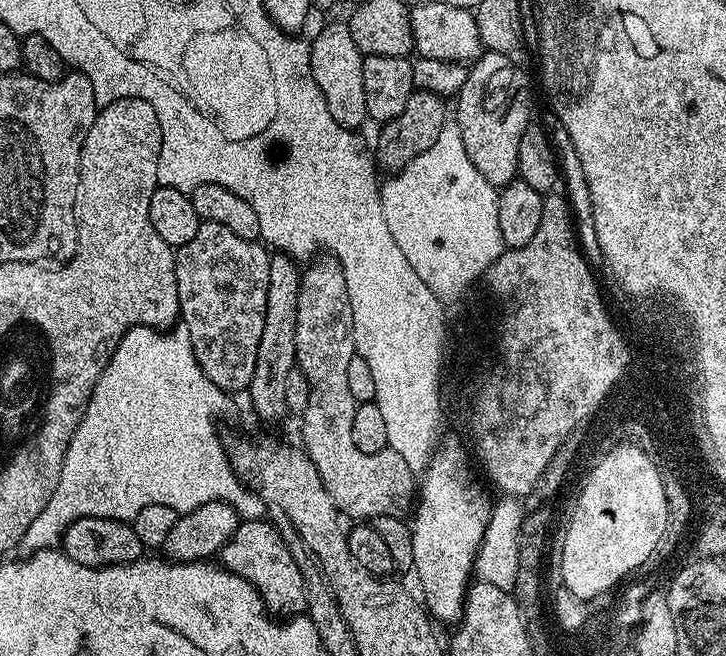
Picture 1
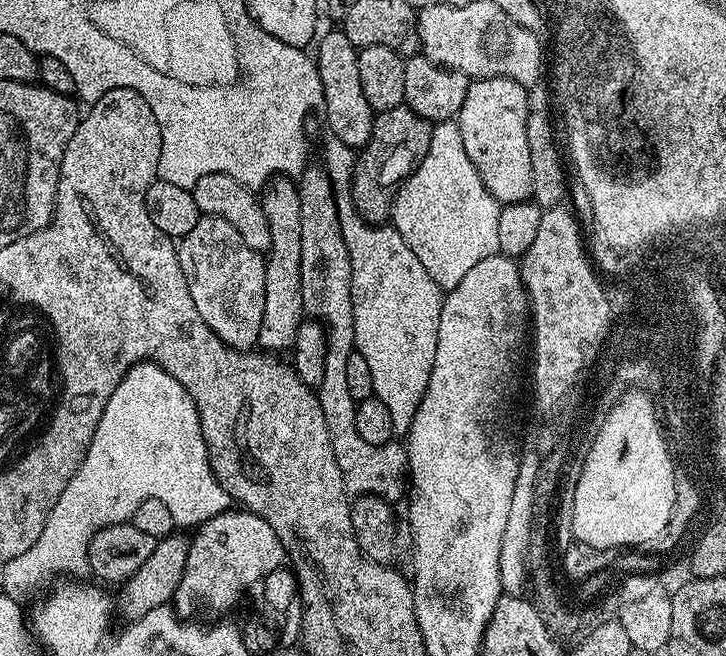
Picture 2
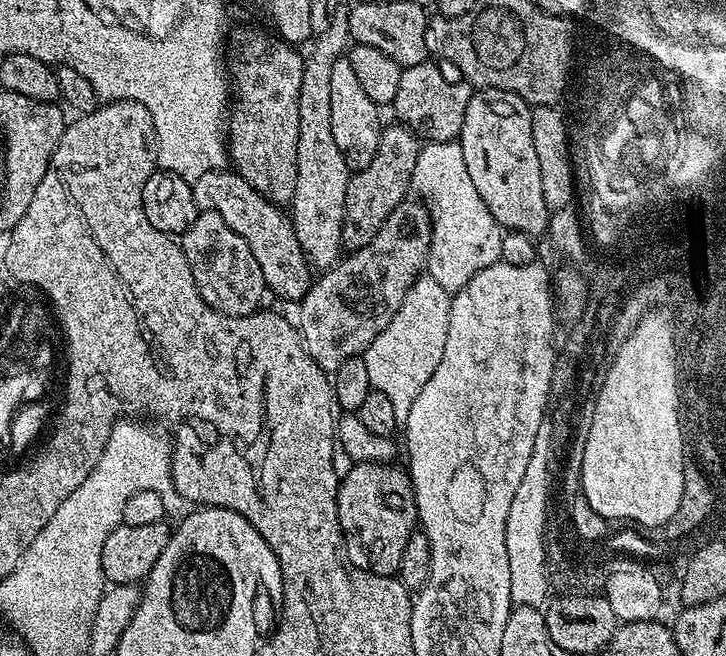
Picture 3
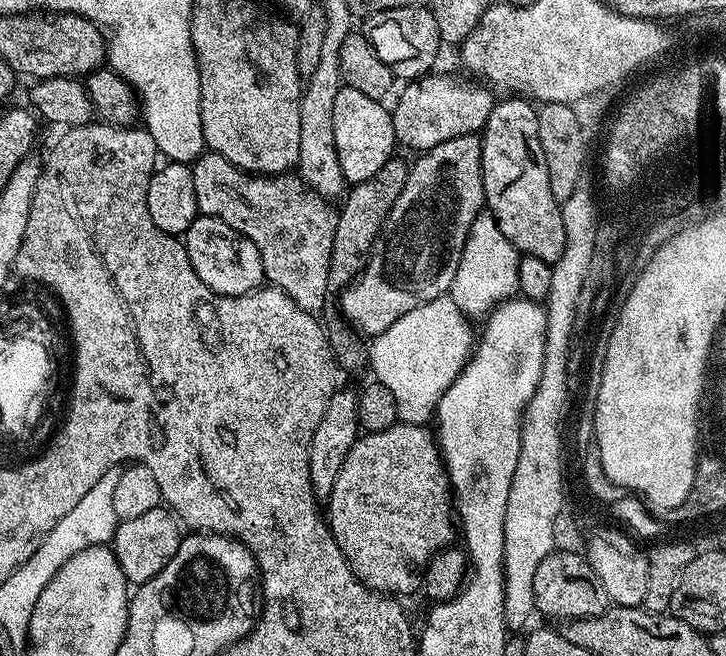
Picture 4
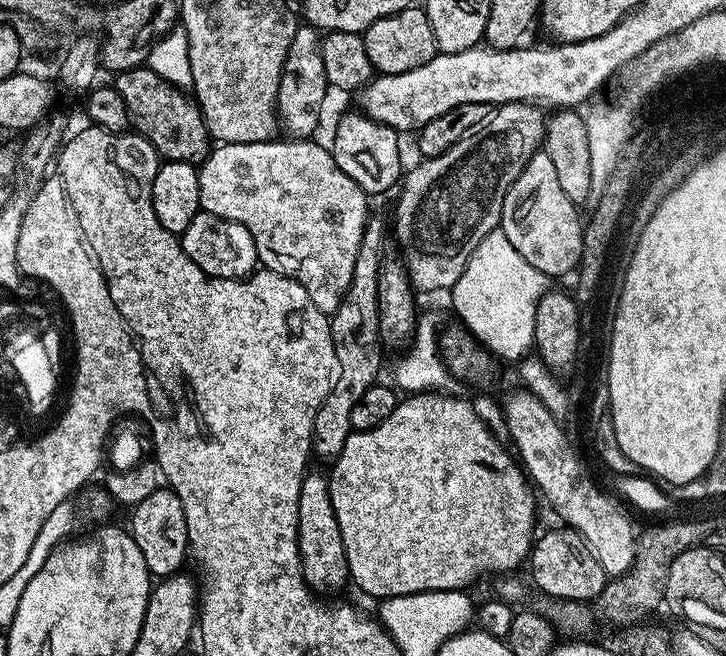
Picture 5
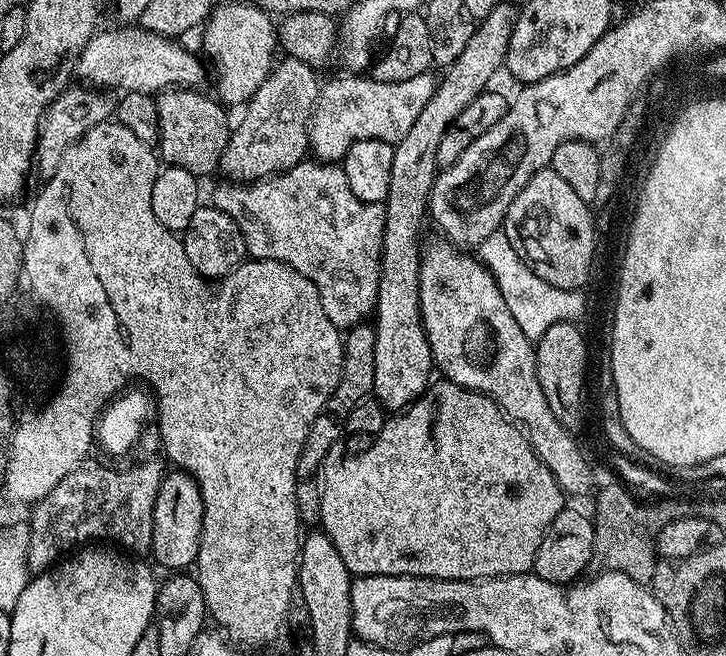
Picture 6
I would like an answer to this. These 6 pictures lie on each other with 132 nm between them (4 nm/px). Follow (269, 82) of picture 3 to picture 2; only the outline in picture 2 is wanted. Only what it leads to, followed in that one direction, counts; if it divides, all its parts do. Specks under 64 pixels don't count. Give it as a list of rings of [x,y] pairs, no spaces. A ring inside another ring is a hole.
[[[275,175],[267,184],[264,185],[259,193],[260,209],[264,212],[266,218],[266,226],[270,226],[270,246],[264,256],[264,273],[266,274],[266,306],[262,306],[262,326],[260,327],[259,347],[268,354],[280,354],[280,351],[291,349],[296,342],[296,335],[300,329],[302,321],[305,319],[306,313],[304,303],[302,302],[302,210],[300,209],[300,189],[297,183],[287,176]]]

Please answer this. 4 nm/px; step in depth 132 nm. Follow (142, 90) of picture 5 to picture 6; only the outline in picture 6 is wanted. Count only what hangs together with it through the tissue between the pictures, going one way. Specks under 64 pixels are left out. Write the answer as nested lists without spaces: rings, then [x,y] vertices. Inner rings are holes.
[[[169,88],[155,97],[158,114],[158,156],[165,165],[190,170],[198,178],[205,178],[219,169],[220,159],[228,145],[230,120],[219,99],[203,96],[192,88]]]

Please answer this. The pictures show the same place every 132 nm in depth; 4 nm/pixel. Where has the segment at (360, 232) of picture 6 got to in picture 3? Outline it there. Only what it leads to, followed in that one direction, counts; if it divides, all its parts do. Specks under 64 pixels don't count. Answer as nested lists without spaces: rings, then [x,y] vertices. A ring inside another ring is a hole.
[[[235,170],[202,174],[202,178],[191,181],[191,185],[197,209],[222,214],[226,226],[230,226],[234,234],[246,238],[250,254],[254,254],[258,267],[262,269],[265,289],[284,300],[303,300],[312,285],[314,269],[292,229],[289,213],[281,205],[262,198],[258,190],[254,190],[254,186],[250,186],[250,182],[243,180]]]

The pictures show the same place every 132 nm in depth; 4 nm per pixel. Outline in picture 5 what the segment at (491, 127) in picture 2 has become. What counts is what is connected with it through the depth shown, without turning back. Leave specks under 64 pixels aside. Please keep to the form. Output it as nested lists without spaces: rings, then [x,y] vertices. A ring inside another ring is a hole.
[[[537,150],[528,159],[528,165],[514,178],[510,190],[506,190],[504,201],[502,202],[502,214],[500,215],[499,231],[510,238],[510,246],[534,266],[534,270],[542,270],[550,278],[564,276],[567,272],[575,273],[580,266],[583,250],[584,224],[580,218],[578,205],[570,198],[566,198],[566,193],[562,191],[562,186],[558,183],[558,174],[554,171],[554,165],[550,162],[550,154],[542,150]]]

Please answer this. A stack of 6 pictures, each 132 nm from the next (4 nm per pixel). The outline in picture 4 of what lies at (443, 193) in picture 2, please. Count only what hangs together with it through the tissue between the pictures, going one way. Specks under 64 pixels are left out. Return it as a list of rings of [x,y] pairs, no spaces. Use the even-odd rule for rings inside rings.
[[[490,214],[477,216],[468,237],[464,242],[464,249],[460,255],[458,268],[454,274],[454,282],[450,289],[452,301],[462,310],[465,317],[487,317],[493,308],[517,295],[520,283],[518,282],[518,262],[521,253],[498,230],[496,220]]]

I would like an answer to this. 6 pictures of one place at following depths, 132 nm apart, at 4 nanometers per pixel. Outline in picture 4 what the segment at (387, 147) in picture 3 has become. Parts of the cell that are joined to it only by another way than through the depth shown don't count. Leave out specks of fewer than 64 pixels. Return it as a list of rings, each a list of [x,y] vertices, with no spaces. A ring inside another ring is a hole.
[[[393,158],[378,170],[378,174],[366,178],[366,182],[358,182],[347,189],[342,203],[339,205],[334,232],[334,246],[330,254],[330,274],[328,287],[332,290],[343,290],[353,283],[364,270],[364,264],[372,252],[374,242],[380,237],[382,226],[398,198],[402,194],[402,186],[406,186],[409,165],[403,164],[399,158]]]

